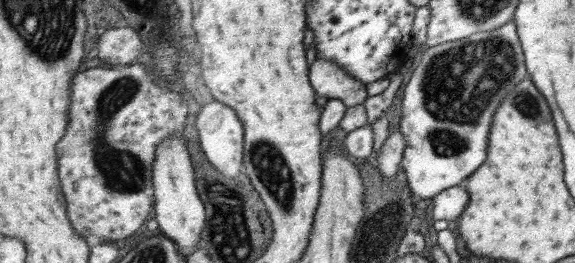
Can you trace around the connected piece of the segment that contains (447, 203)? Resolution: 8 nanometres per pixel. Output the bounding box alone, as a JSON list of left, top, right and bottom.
[432,185,471,222]

